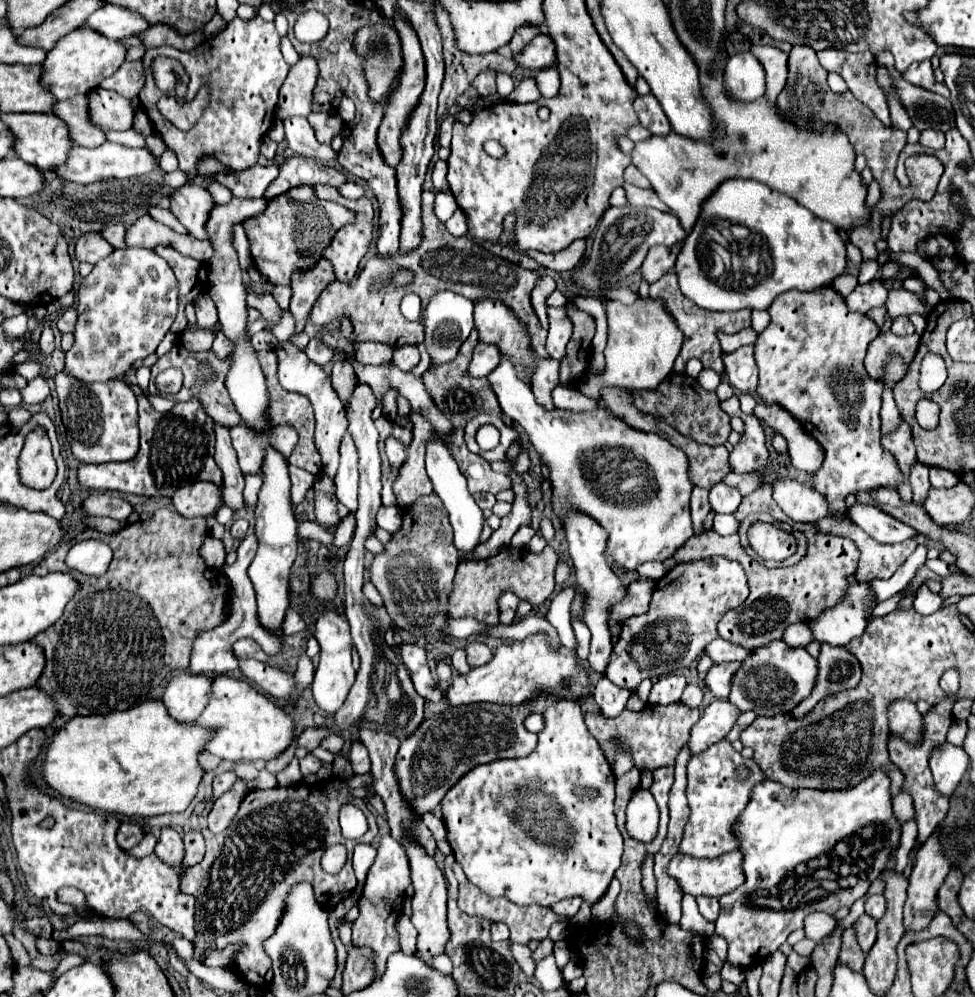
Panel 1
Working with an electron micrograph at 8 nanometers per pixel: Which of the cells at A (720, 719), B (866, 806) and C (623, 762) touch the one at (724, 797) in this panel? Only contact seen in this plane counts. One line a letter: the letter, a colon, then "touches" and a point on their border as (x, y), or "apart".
A: touches (709, 746)
B: touches (743, 811)
C: apart

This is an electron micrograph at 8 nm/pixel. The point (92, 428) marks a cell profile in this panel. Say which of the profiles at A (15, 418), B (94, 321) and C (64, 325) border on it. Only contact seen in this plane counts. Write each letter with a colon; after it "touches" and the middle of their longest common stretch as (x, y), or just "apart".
A: apart
B: touches (93, 381)
C: apart

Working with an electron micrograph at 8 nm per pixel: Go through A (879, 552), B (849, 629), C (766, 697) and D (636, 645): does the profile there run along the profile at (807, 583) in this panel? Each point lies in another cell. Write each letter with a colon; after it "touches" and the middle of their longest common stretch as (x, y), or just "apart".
A: touches (843, 536)
B: touches (815, 617)
C: touches (767, 643)
D: touches (745, 576)

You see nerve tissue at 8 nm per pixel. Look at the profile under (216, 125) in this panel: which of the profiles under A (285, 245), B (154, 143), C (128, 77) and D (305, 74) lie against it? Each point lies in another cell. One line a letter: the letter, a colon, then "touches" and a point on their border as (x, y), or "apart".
A: apart
B: touches (161, 138)
C: touches (144, 77)
D: touches (279, 91)

